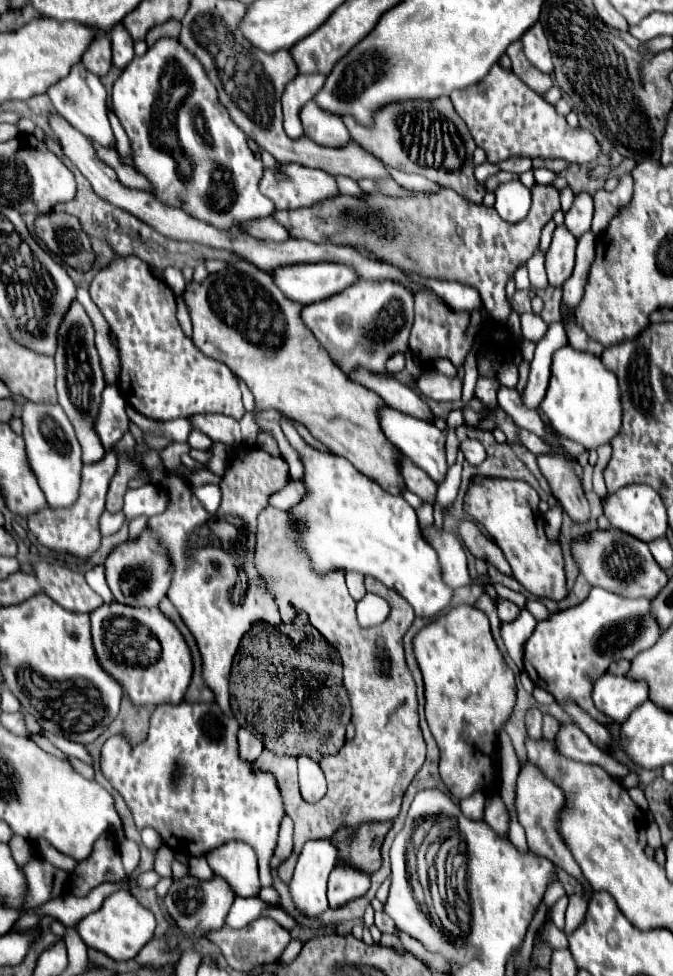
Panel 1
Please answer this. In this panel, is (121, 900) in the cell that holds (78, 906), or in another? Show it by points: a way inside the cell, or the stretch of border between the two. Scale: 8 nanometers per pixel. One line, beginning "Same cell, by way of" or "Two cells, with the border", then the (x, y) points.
Two cells, with the border (75, 927), (84, 917), (99, 911), (106, 897), (125, 887)

